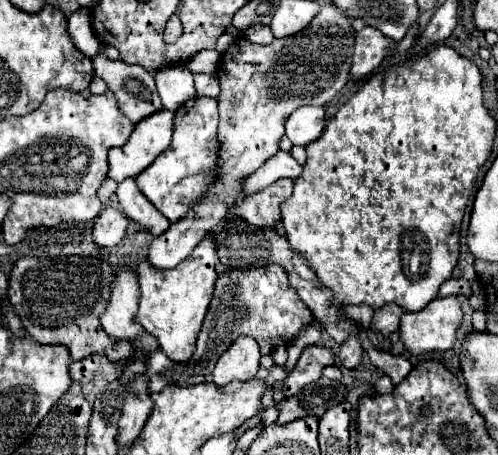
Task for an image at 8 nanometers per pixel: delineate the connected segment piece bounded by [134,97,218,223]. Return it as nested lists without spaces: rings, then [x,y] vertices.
[[[196,97],[186,101],[182,107],[178,107],[174,117],[174,135],[170,147],[160,153],[160,159],[148,167],[148,171],[142,171],[134,181],[140,189],[140,193],[158,209],[162,211],[168,221],[176,223],[182,219],[192,205],[204,195],[206,189],[212,187],[216,181],[214,165],[218,159],[218,139],[216,139],[216,127],[218,127],[218,101],[210,97]]]

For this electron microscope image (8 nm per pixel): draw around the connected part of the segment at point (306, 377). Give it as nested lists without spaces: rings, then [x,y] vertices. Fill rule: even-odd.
[[[316,343],[316,345],[306,347],[294,367],[294,373],[284,381],[282,393],[286,397],[296,395],[306,385],[316,383],[316,379],[320,379],[320,375],[322,375],[322,369],[328,365],[334,365],[334,363],[336,363],[336,357],[334,357],[332,349],[328,349],[326,345]]]

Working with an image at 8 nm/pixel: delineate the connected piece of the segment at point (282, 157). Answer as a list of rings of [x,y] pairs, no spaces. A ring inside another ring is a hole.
[[[280,149],[254,175],[250,175],[248,181],[244,181],[244,187],[242,187],[242,193],[240,193],[238,201],[242,201],[244,197],[248,197],[252,193],[262,191],[264,187],[272,185],[276,179],[282,179],[282,177],[296,179],[300,173],[302,173],[302,167],[296,163],[296,159],[290,153]]]

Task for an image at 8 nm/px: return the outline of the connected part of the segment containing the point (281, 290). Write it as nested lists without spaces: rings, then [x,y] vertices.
[[[266,265],[260,269],[230,269],[218,275],[214,285],[214,295],[204,317],[202,329],[198,333],[196,351],[192,359],[178,369],[166,369],[166,355],[158,349],[148,357],[146,371],[150,377],[150,391],[162,391],[166,385],[198,385],[208,375],[212,375],[220,355],[242,335],[250,335],[260,345],[260,353],[268,355],[280,345],[288,345],[304,327],[314,321],[308,307],[300,301],[296,291],[288,281],[286,269],[280,265]]]

